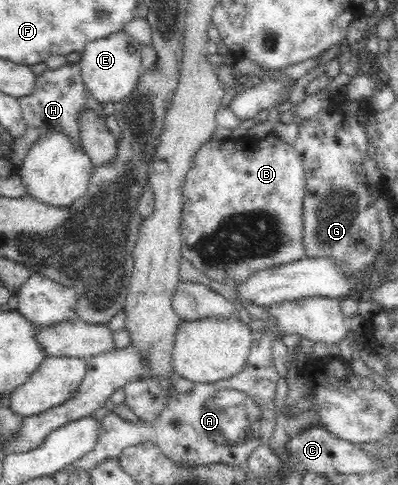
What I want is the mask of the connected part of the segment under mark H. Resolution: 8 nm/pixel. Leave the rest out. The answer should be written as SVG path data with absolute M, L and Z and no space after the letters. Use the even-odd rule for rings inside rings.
M67 62L58 69L46 68L42 75L37 77L34 92L18 98L18 101L20 102L24 123L27 127L38 129L40 131L39 137L46 137L49 132L63 133L71 141L71 144L80 151L83 151L80 126L78 126L80 115L86 109L91 109L100 119L104 120L110 115L115 115L113 103L100 103L86 90L78 62Z

